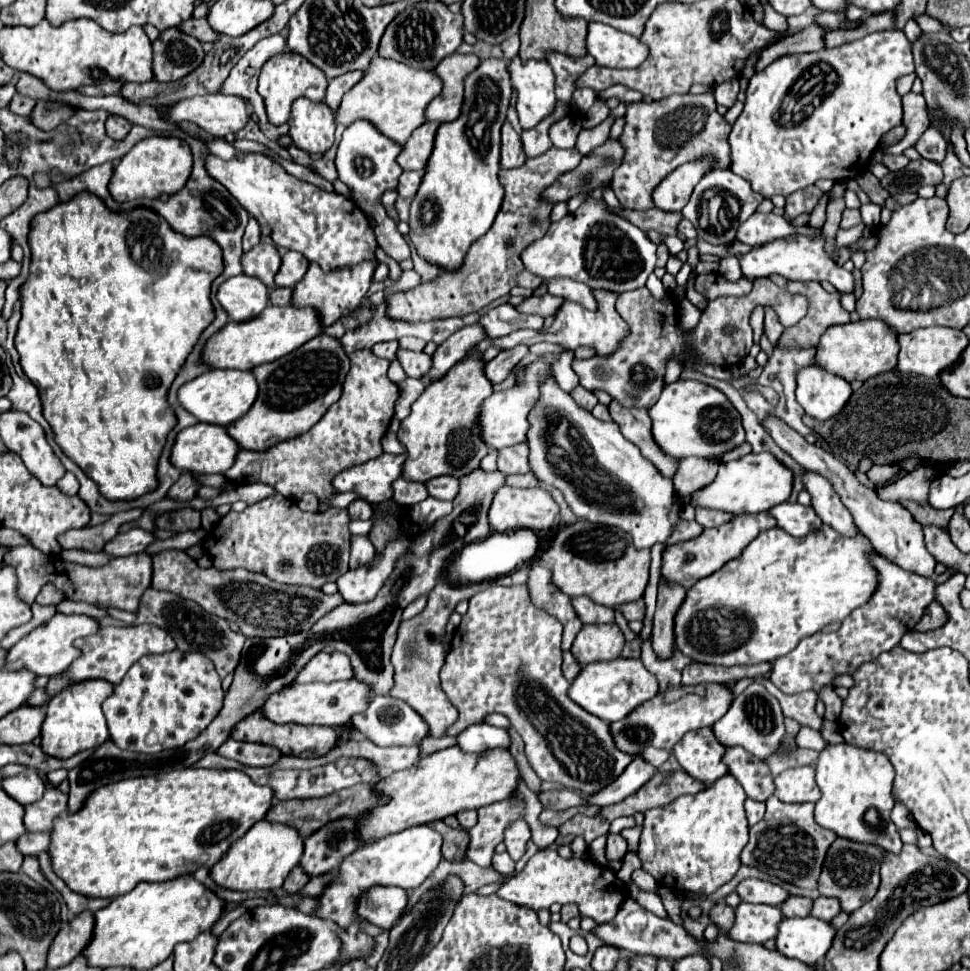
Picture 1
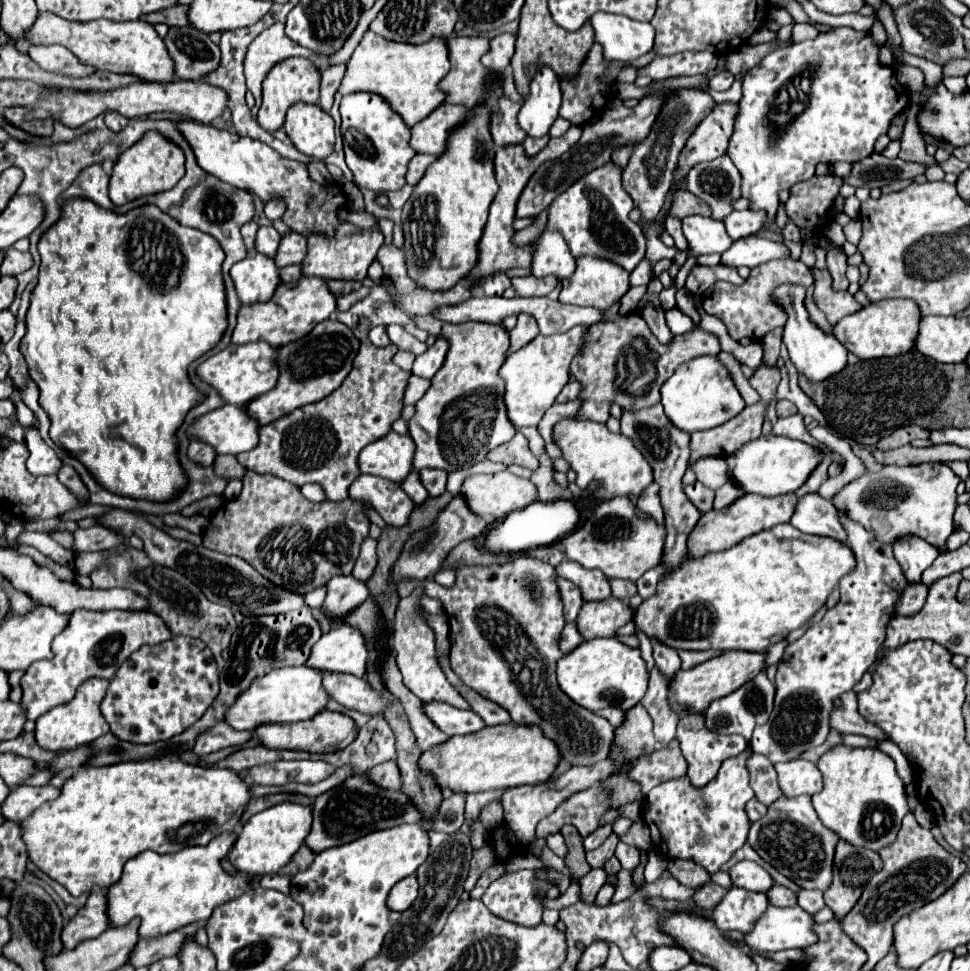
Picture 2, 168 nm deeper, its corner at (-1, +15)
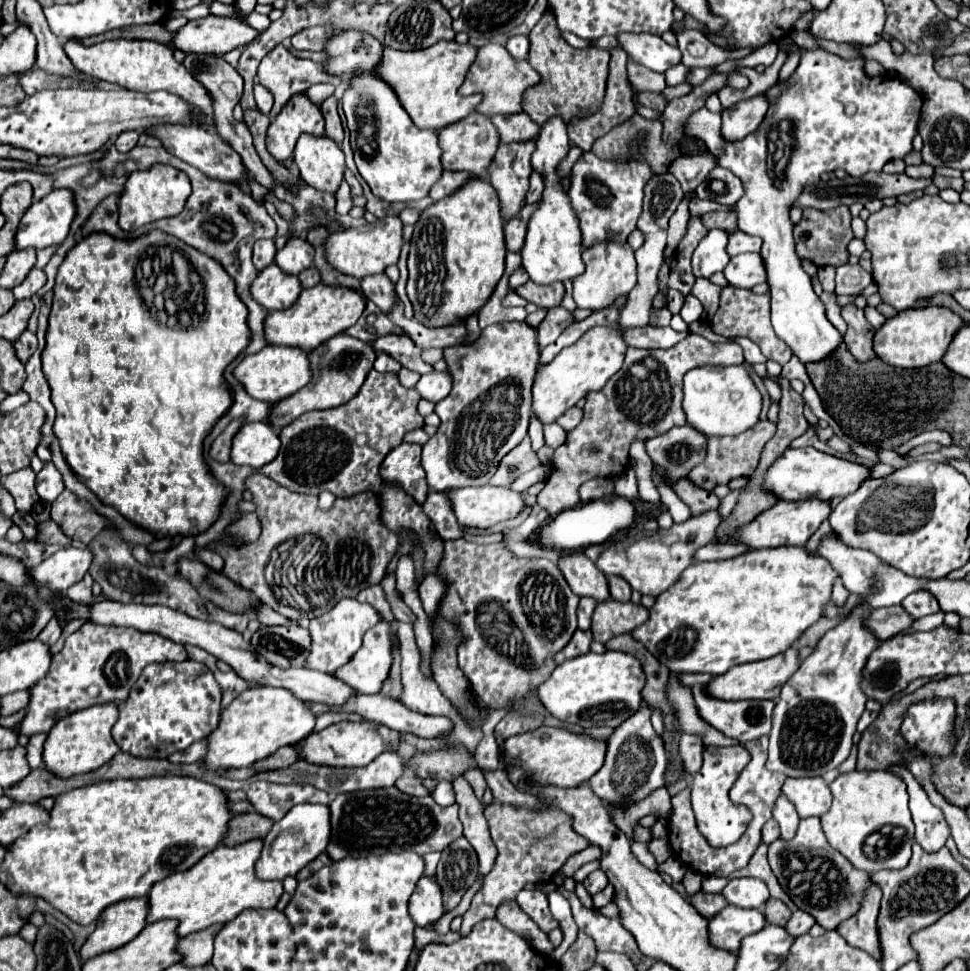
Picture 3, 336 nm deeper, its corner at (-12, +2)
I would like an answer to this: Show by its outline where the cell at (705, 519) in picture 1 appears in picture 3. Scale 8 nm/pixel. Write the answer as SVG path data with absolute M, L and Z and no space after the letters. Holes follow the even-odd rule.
M680 479L678 483L674 483L672 489L690 507L690 511L692 511L694 517L698 517L698 515L702 515L706 511L718 509L718 505L720 505L720 499L714 493L704 491L704 489L698 489L696 485L690 485L688 479Z

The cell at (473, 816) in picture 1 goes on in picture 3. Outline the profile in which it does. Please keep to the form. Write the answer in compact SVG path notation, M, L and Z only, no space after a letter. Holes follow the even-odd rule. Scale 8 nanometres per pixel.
M396 787L340 793L330 803L332 835L326 853L332 861L344 857L382 855L386 851L416 851L426 855L430 851L444 851L450 843L462 837L462 823L458 821L458 805L440 807L430 795L410 797Z

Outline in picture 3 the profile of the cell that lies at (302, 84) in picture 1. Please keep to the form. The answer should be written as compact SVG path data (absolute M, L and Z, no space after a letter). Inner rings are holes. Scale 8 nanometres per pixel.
M304 93L290 97L278 117L268 127L268 151L278 159L286 161L296 145L300 133L324 135L324 117L320 105L312 103Z

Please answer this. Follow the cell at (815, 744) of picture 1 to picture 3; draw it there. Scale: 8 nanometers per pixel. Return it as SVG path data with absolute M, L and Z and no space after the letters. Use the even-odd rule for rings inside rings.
M892 765L890 771L902 777L908 785L910 811L916 823L916 843L922 845L924 851L938 851L950 837L950 827L946 825L942 811L930 803L922 785L918 785L914 775L904 765Z

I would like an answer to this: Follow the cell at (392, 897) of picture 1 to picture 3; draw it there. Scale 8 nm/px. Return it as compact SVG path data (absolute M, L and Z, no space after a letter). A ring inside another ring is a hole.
M422 877L410 897L410 915L414 923L420 927L428 927L430 923L438 921L442 913L442 893L438 889L438 883L428 877Z

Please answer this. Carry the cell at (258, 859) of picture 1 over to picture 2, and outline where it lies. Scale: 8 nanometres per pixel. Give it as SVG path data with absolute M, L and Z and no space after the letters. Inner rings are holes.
M281 802L277 806L271 806L253 818L243 826L235 846L229 852L229 862L245 874L277 874L293 854L299 850L299 846L305 842L309 830L311 830L311 806L299 806L295 802Z

